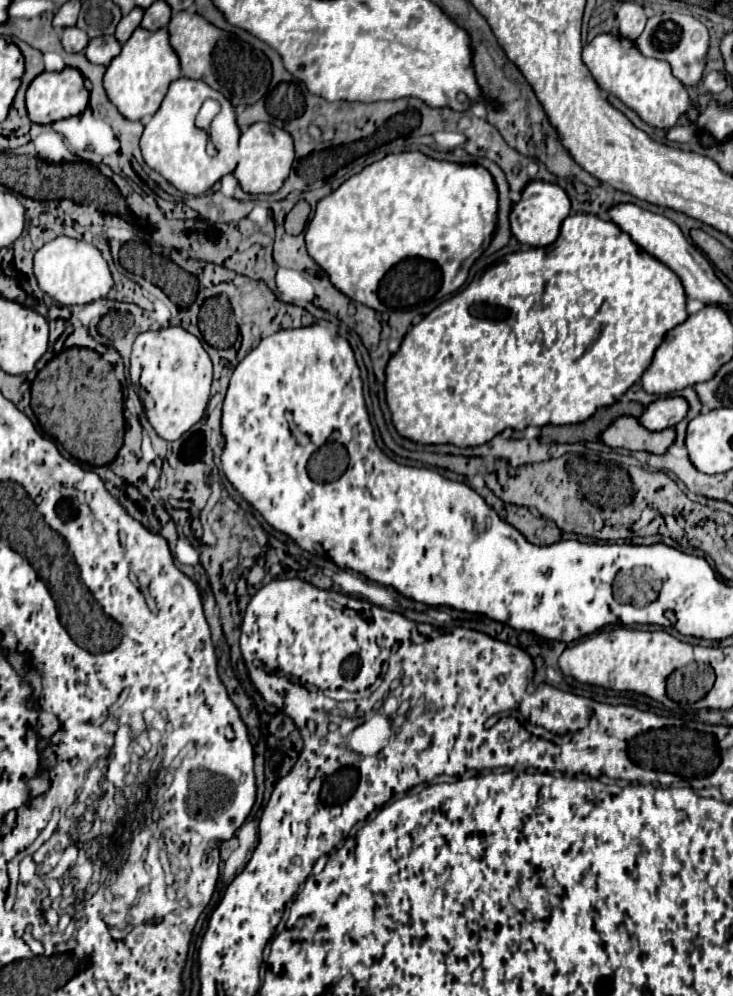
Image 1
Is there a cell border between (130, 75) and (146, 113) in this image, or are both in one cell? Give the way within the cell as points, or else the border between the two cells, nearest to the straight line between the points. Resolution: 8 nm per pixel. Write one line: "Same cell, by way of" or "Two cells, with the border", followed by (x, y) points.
Same cell, by way of (144, 111)

